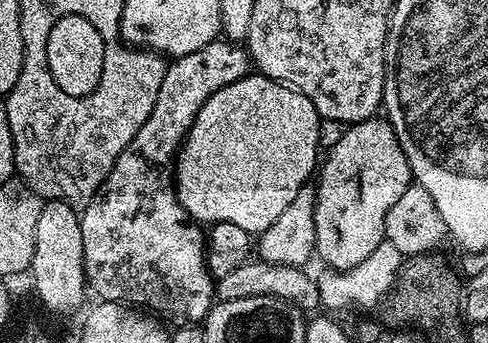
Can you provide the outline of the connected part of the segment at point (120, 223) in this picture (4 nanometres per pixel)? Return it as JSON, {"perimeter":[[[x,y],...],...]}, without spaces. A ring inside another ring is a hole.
{"perimeter":[[[224,37],[213,39],[207,45],[203,45],[203,49],[195,49],[195,53],[176,56],[176,58],[166,66],[163,85],[159,85],[159,97],[155,97],[155,109],[151,109],[151,117],[147,117],[147,121],[143,121],[143,129],[139,129],[139,133],[135,133],[131,145],[127,145],[127,149],[123,149],[123,153],[119,153],[119,161],[115,161],[111,173],[107,173],[107,181],[103,181],[103,185],[97,191],[97,196],[95,196],[90,203],[85,204],[83,210],[80,212],[81,232],[83,233],[85,277],[92,294],[94,291],[94,293],[98,295],[96,297],[98,300],[106,303],[120,303],[134,309],[144,309],[146,312],[160,317],[166,324],[173,323],[172,325],[197,325],[209,314],[215,302],[215,279],[209,270],[209,264],[205,261],[207,235],[196,222],[190,220],[189,215],[183,209],[183,205],[177,199],[175,160],[177,152],[180,151],[181,145],[184,143],[185,137],[188,135],[191,125],[199,113],[199,109],[203,109],[205,102],[210,99],[216,91],[223,89],[227,85],[231,85],[235,81],[239,81],[244,75],[250,74],[250,71],[251,60],[248,50],[246,50],[240,42],[230,42]]]}

